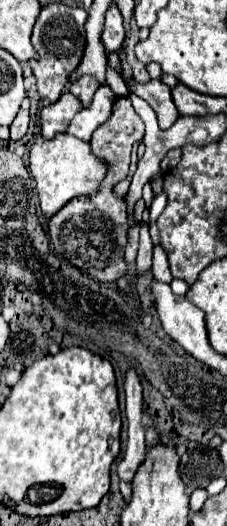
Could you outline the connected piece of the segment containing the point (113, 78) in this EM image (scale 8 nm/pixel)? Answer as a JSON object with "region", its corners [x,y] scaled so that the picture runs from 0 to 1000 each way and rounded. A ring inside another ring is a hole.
{"region":[[[471,122],[467,160],[489,167],[515,184],[559,184],[573,171],[533,144]]]}

